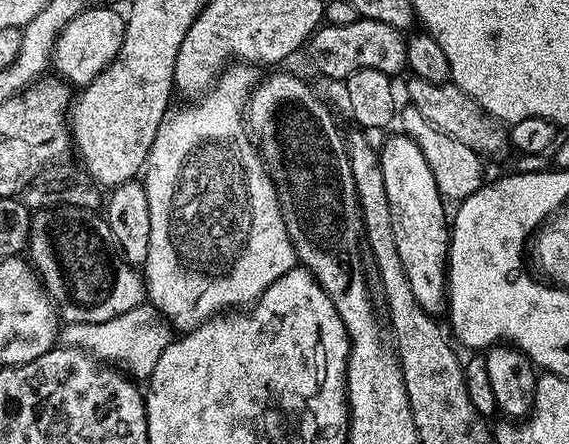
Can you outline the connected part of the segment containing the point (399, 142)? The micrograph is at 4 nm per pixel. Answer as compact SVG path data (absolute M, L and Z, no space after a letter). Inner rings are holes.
M396 133L384 141L378 148L381 173L385 177L385 193L389 199L389 209L393 217L393 233L397 241L397 253L405 265L405 277L409 277L409 289L413 289L413 297L427 311L439 313L444 310L447 298L447 244L449 242L449 211L446 211L445 200L437 189L437 181L433 179L433 169L425 161L425 153L409 136Z

